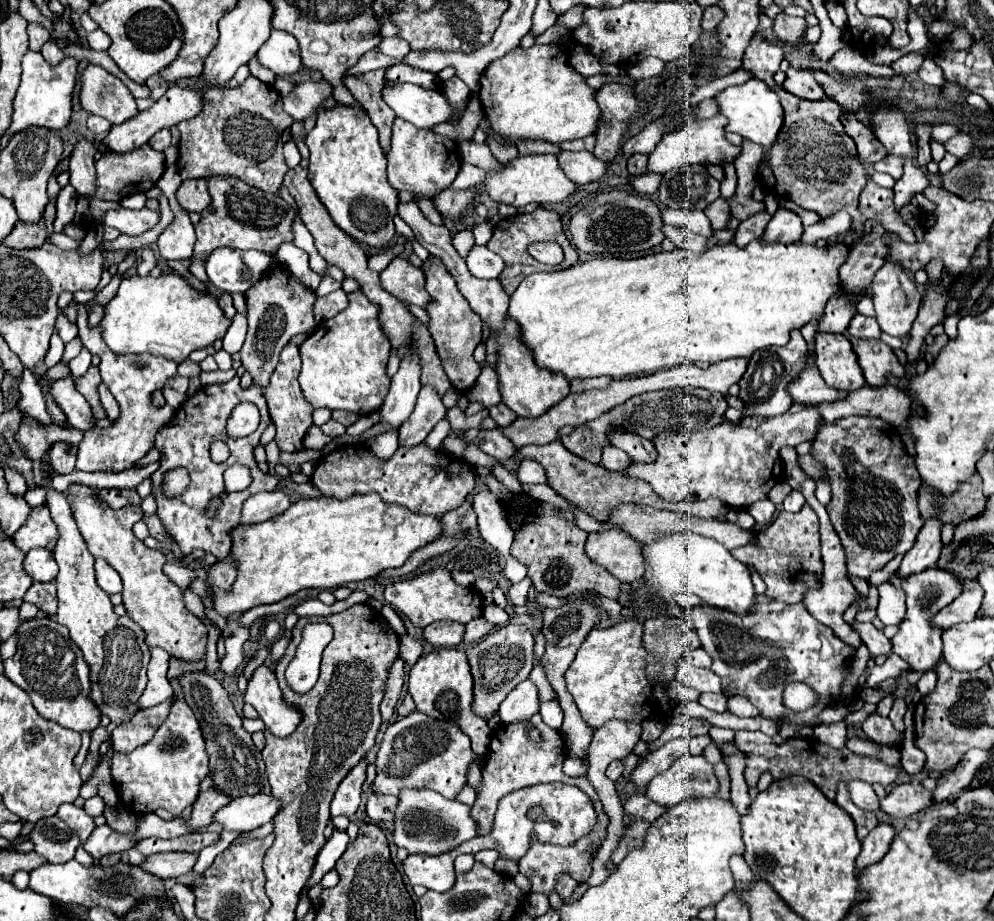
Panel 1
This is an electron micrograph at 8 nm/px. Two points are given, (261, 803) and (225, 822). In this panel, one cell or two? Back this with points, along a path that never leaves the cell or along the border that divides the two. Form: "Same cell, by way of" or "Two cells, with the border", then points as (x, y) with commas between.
Same cell, by way of (243, 809)

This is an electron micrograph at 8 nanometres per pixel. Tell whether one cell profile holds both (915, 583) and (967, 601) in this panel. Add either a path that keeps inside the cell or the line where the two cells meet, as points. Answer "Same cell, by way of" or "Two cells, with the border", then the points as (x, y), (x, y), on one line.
Two cells, with the border (942, 631), (937, 631), (937, 629), (931, 627), (931, 619), (962, 593), (964, 581)

